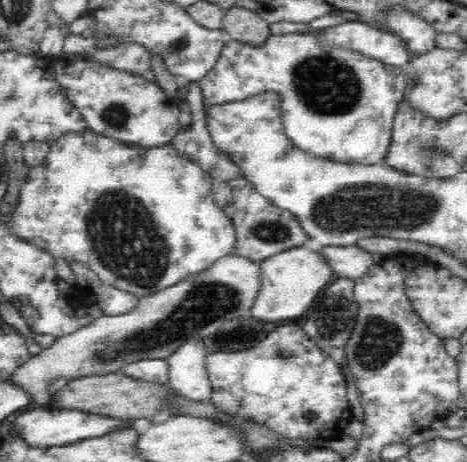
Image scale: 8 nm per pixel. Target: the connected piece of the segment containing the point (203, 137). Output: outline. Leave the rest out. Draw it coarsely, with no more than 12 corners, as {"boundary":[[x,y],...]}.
{"boundary":[[197,82],[187,98],[191,124],[171,145],[213,180],[226,183],[241,169],[210,139]]}

